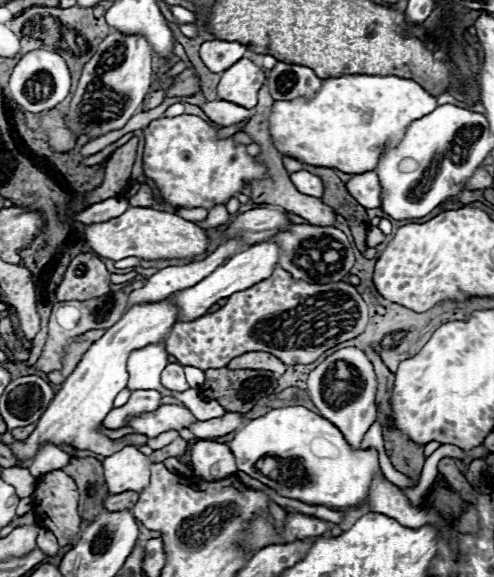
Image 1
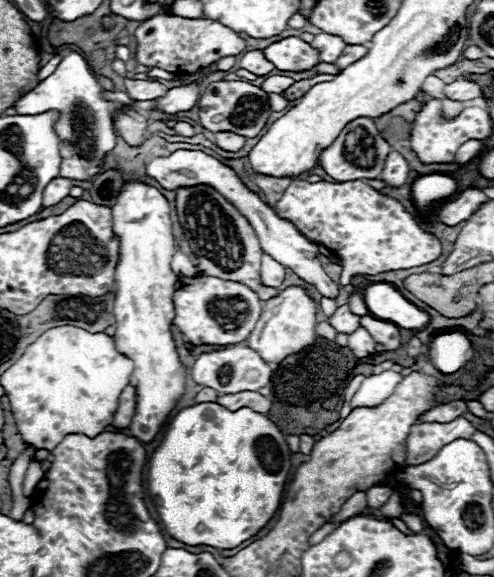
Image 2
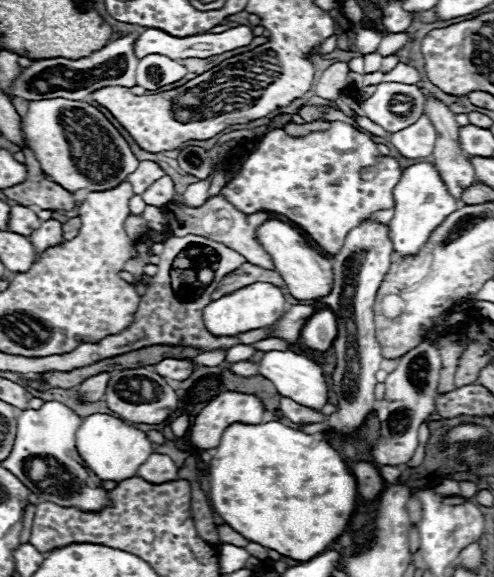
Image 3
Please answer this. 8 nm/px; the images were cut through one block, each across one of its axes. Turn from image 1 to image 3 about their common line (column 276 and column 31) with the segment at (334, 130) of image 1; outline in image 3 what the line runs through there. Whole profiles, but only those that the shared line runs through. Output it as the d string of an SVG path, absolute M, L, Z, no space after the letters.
M32 100L22 118L22 134L42 170L68 192L82 188L92 192L116 188L138 168L138 158L124 136L98 108L84 100Z

